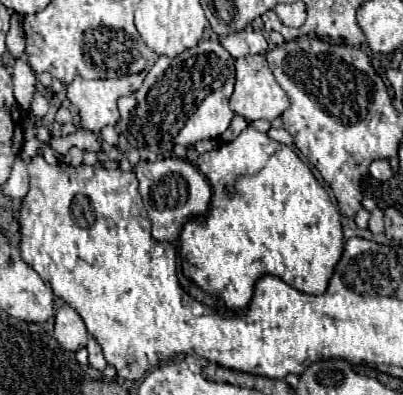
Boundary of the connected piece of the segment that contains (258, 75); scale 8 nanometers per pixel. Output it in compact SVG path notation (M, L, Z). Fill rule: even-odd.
M247 55L247 57L235 59L235 73L237 73L235 75L235 91L231 95L233 113L245 117L247 121L257 121L257 119L273 121L289 107L289 99L287 99L285 91L277 85L263 55Z

